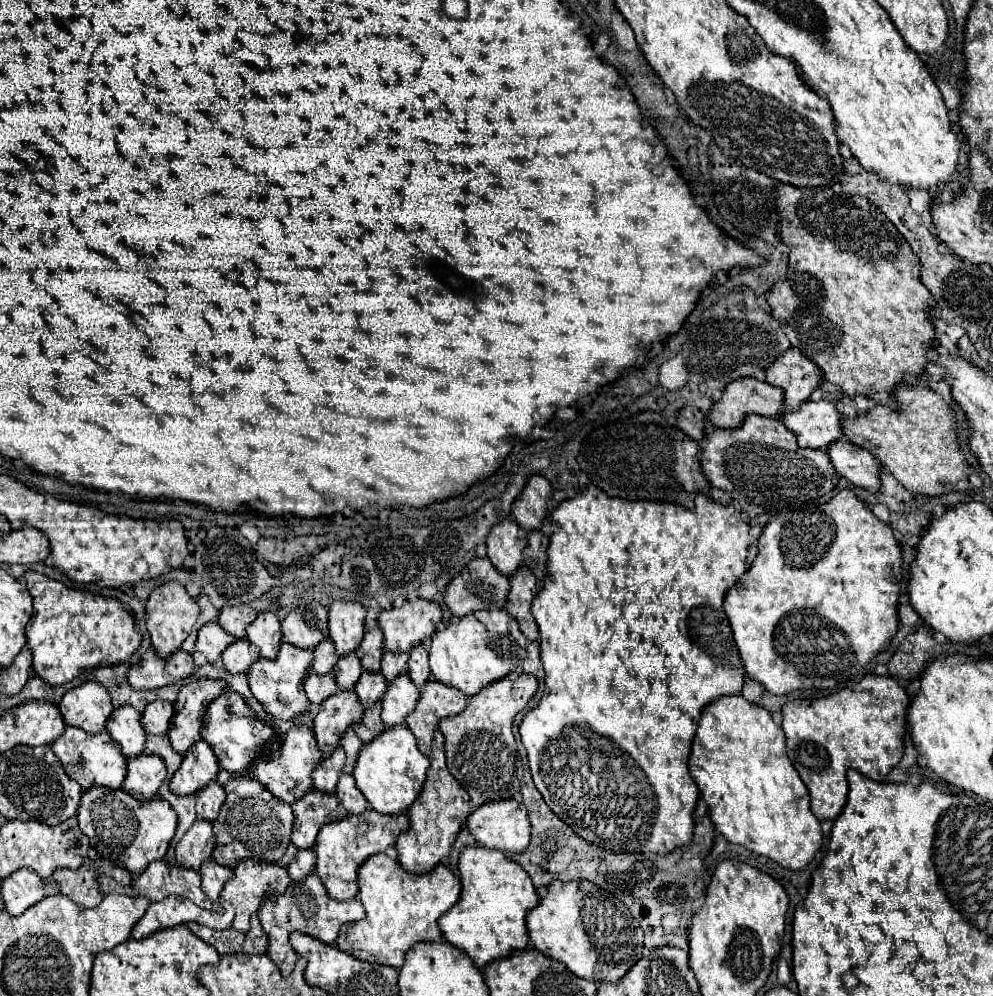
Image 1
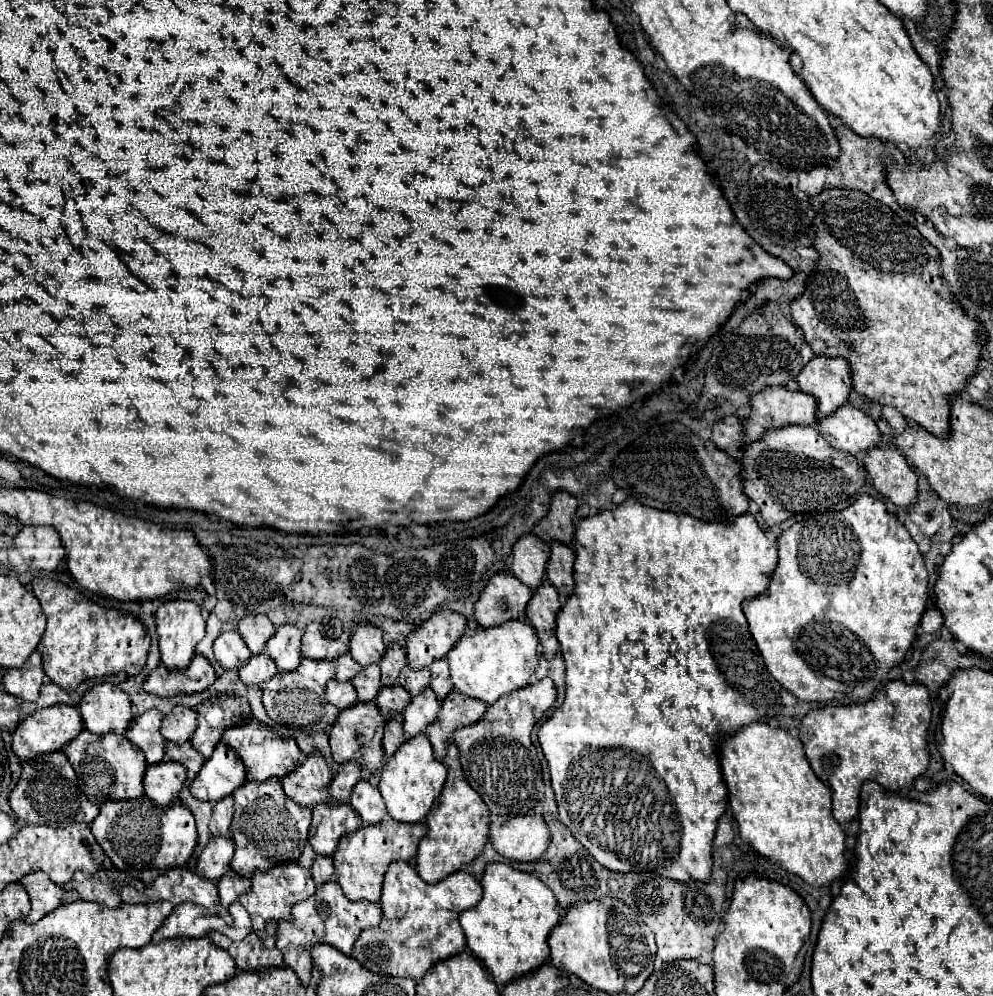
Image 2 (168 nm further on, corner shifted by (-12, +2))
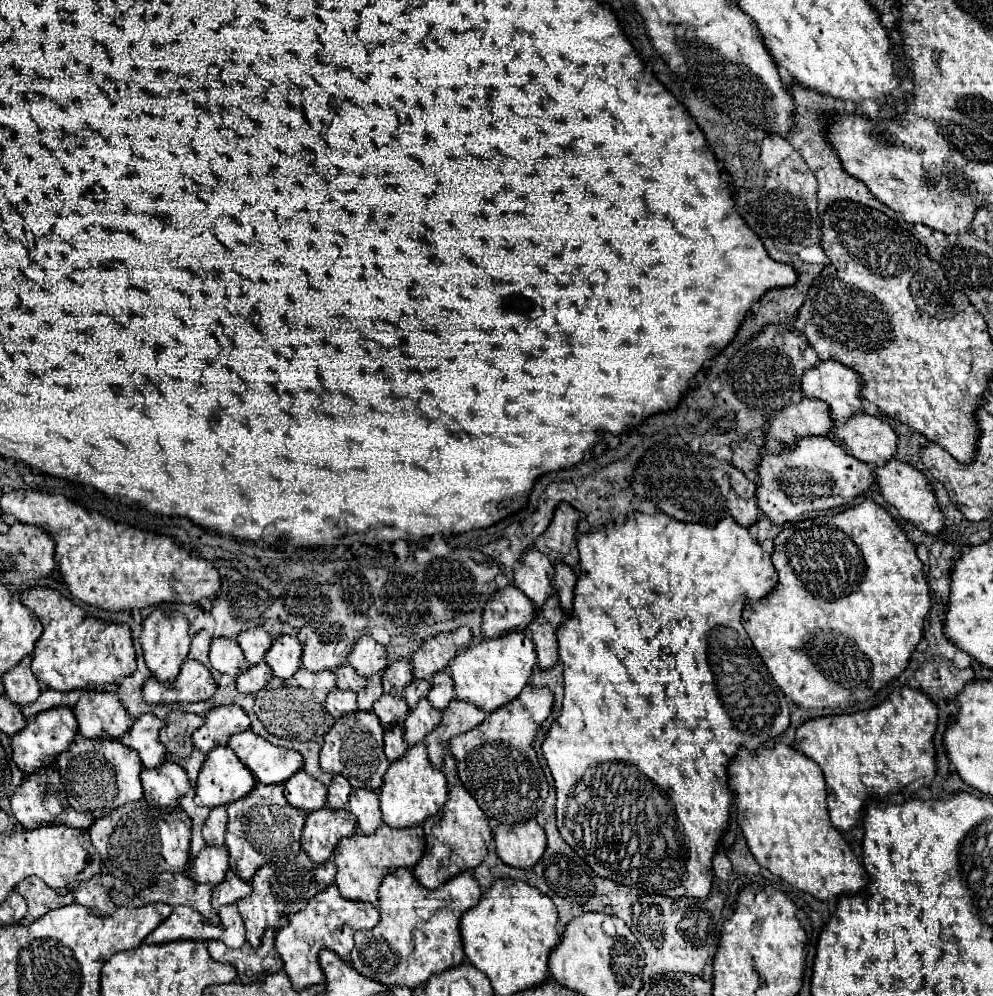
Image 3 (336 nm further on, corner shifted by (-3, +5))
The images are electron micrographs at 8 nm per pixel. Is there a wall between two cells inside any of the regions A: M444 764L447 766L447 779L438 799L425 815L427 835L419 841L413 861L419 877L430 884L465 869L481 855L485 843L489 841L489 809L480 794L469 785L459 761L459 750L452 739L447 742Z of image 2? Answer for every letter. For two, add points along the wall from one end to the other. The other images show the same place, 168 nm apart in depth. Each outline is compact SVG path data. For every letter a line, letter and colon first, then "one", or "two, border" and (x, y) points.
A: one

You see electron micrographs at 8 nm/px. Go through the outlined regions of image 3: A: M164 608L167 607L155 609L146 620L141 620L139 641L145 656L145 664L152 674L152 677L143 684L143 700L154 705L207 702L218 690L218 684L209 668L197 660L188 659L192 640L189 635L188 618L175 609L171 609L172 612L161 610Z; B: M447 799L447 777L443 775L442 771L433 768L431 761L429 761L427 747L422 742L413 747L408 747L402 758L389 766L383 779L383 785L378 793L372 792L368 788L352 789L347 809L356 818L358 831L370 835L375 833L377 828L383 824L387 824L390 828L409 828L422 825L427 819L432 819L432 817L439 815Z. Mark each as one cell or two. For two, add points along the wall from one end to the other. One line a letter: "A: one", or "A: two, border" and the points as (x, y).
A: two, border (187, 659), (181, 664), (181, 669), (172, 682), (162, 682), (151, 677)
B: two, border (378, 793), (379, 808), (384, 823)

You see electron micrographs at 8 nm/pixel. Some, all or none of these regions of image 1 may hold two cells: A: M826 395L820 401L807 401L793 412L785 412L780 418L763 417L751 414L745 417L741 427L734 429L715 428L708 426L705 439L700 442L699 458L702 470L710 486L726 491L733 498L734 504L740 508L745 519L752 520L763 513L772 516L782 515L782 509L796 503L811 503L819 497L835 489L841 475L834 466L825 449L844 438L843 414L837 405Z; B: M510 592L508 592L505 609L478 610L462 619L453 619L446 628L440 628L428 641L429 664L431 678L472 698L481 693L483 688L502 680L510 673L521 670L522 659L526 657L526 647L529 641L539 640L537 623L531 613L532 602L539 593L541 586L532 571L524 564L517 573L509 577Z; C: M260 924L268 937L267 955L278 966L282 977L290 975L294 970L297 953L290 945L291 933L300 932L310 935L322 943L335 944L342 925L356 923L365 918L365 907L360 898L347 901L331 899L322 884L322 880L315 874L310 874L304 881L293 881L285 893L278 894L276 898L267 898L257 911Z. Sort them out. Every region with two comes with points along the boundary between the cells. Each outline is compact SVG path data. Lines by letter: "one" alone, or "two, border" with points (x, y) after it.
A: two, border (779, 418), (794, 435), (798, 445), (822, 448), (824, 450)
B: two, border (505, 608), (517, 622), (521, 632), (529, 640)
C: one

